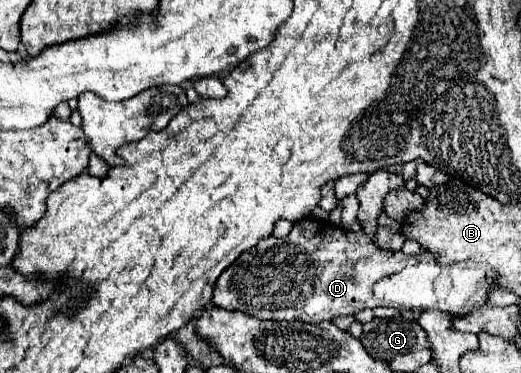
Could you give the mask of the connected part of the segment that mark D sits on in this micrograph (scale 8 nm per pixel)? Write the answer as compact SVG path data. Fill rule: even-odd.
M378 170L368 176L356 195L360 206L357 218L363 230L348 232L316 220L300 220L284 238L260 240L230 264L214 286L212 304L226 310L242 310L260 320L302 320L318 324L334 316L350 316L362 308L392 306L440 310L452 316L478 312L492 290L498 288L498 272L472 260L440 264L438 256L422 250L416 256L390 252L376 246L374 236L378 216L384 212L384 198L390 190L402 188L404 178L394 172Z

